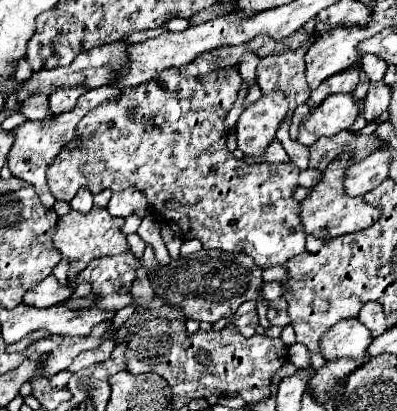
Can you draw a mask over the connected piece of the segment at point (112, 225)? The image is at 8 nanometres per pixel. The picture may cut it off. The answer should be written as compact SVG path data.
M93 206L91 212L81 214L71 210L69 214L61 216L57 220L55 226L55 234L53 234L53 248L69 260L69 278L75 278L75 274L79 270L83 270L83 266L87 266L93 258L101 258L101 256L117 256L121 252L129 250L129 244L125 240L125 234L121 232L123 220L115 218L107 212L107 208L97 208Z

